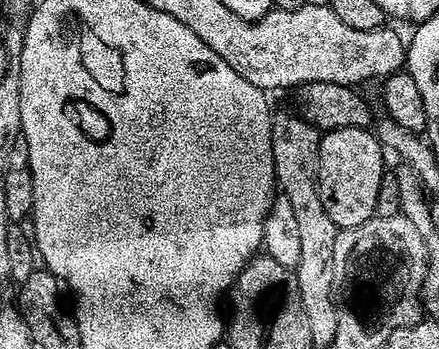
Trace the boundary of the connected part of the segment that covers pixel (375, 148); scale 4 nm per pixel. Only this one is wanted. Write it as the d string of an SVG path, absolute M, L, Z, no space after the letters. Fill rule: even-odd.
M347 128L325 132L320 137L318 162L316 163L316 185L326 206L326 214L337 229L362 226L362 222L373 219L378 202L378 186L386 174L384 168L385 149L376 139L375 131L366 128Z

